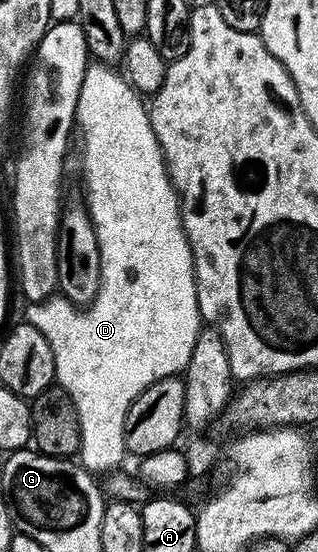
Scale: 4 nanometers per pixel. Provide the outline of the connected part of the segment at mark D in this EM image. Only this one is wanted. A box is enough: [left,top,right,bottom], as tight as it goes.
[23,64,203,474]

